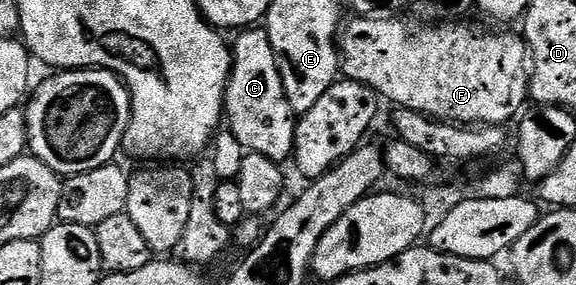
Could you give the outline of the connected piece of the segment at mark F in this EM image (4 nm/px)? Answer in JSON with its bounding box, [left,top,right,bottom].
[338,16,530,126]

